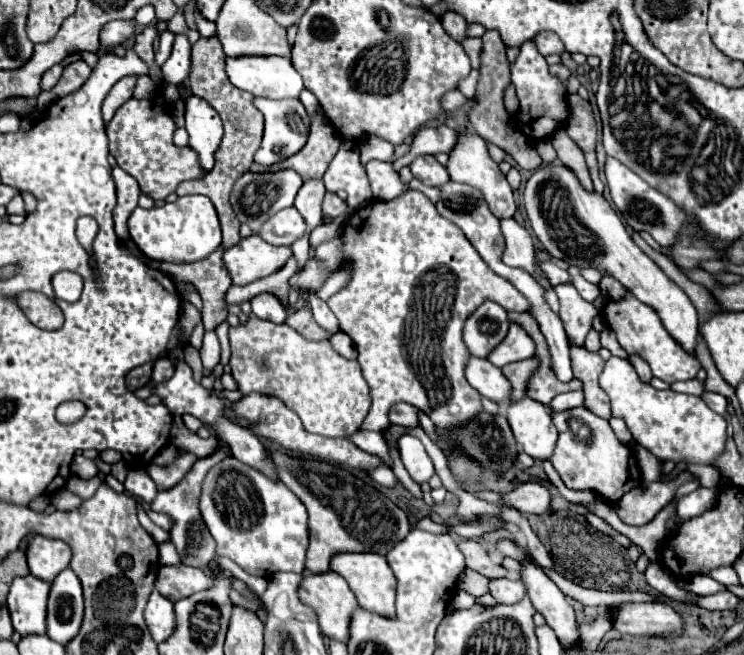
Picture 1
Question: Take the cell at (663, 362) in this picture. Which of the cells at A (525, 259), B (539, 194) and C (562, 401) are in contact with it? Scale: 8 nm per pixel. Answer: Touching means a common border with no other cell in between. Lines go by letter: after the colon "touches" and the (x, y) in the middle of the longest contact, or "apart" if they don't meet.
A: apart
B: touches (661, 323)
C: apart

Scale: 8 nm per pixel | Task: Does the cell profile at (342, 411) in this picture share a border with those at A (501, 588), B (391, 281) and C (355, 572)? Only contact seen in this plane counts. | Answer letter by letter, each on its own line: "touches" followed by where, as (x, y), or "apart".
A: apart
B: touches (369, 391)
C: apart

